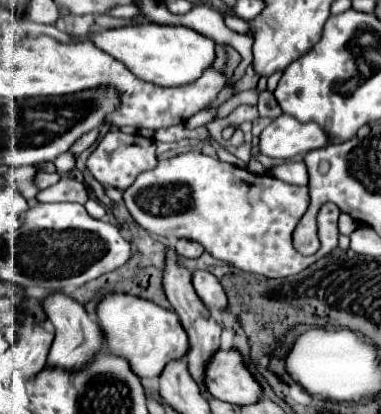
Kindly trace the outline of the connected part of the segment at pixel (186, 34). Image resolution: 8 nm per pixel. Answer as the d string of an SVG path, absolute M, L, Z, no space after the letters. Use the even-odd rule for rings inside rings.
M141 23L121 29L107 29L91 41L119 59L133 75L159 87L183 87L195 83L215 63L215 41L189 27Z

